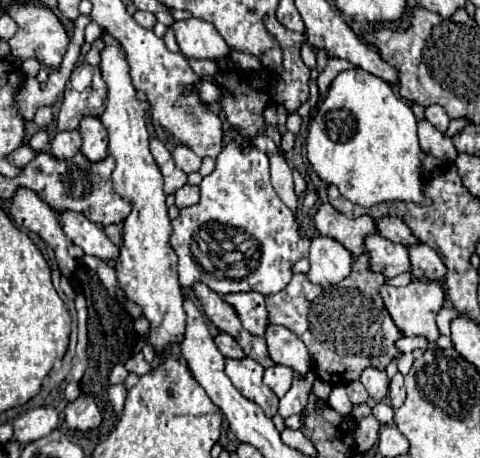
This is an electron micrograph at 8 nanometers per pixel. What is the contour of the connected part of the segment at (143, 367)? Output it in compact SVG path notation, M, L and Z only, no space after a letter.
M135 353L135 355L125 363L125 367L127 367L127 371L131 371L131 373L135 373L135 375L139 375L139 377L151 371L151 365L143 359L141 353Z

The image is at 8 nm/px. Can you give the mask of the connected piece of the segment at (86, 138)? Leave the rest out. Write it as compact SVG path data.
M83 117L79 133L83 137L81 153L93 163L103 161L107 157L107 143L109 143L103 123L97 117Z

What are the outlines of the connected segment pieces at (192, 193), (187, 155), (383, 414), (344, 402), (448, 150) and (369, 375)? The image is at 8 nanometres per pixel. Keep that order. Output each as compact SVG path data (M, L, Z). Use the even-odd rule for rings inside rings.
M183 185L177 193L175 193L175 201L177 201L177 207L189 207L189 205L195 205L199 201L199 187L197 185Z
M177 145L175 151L173 151L173 161L175 165L185 171L185 173L193 173L193 171L199 171L199 165L201 165L201 159L191 151L187 149L185 145Z
M377 403L373 407L373 415L381 425L389 425L393 421L393 409L391 405L385 405L385 403Z
M335 385L335 387L331 389L329 405L331 405L339 415L345 415L345 417L351 415L351 407L353 407L353 405L351 405L351 401L349 401L343 385Z
M421 121L419 123L419 145L421 149L441 161L453 161L457 157L457 151L451 143L449 137L445 137L443 133L439 133L429 121Z
M367 367L360 377L369 396L376 401L381 401L389 391L389 381L387 373L375 367Z

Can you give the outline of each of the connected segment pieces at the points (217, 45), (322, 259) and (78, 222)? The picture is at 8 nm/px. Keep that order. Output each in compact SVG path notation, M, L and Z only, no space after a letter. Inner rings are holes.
M191 17L187 21L177 21L173 29L175 29L179 49L187 59L217 61L229 57L231 53L231 47L225 43L219 31L203 19Z
M319 235L311 239L309 263L311 263L311 271L307 273L309 281L321 287L329 287L337 285L351 273L353 257L339 241Z
M61 211L59 221L71 243L79 245L87 255L95 255L103 261L117 257L117 247L107 239L101 225L89 221L85 215L75 211Z

